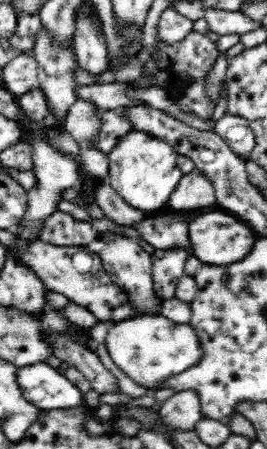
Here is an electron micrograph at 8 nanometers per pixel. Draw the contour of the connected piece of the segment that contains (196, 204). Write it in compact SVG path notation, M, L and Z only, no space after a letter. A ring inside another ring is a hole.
M195 167L192 173L182 176L170 194L167 206L170 211L182 213L209 211L217 208L218 204L211 181Z

